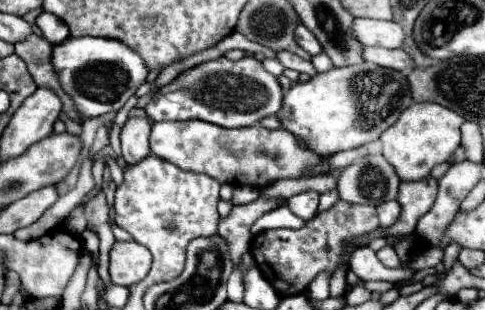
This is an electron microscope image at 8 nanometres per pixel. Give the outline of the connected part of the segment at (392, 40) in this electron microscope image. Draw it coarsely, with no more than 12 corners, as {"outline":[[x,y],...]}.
{"outline":[[353,19],[351,33],[361,45],[397,49],[401,25]]}

